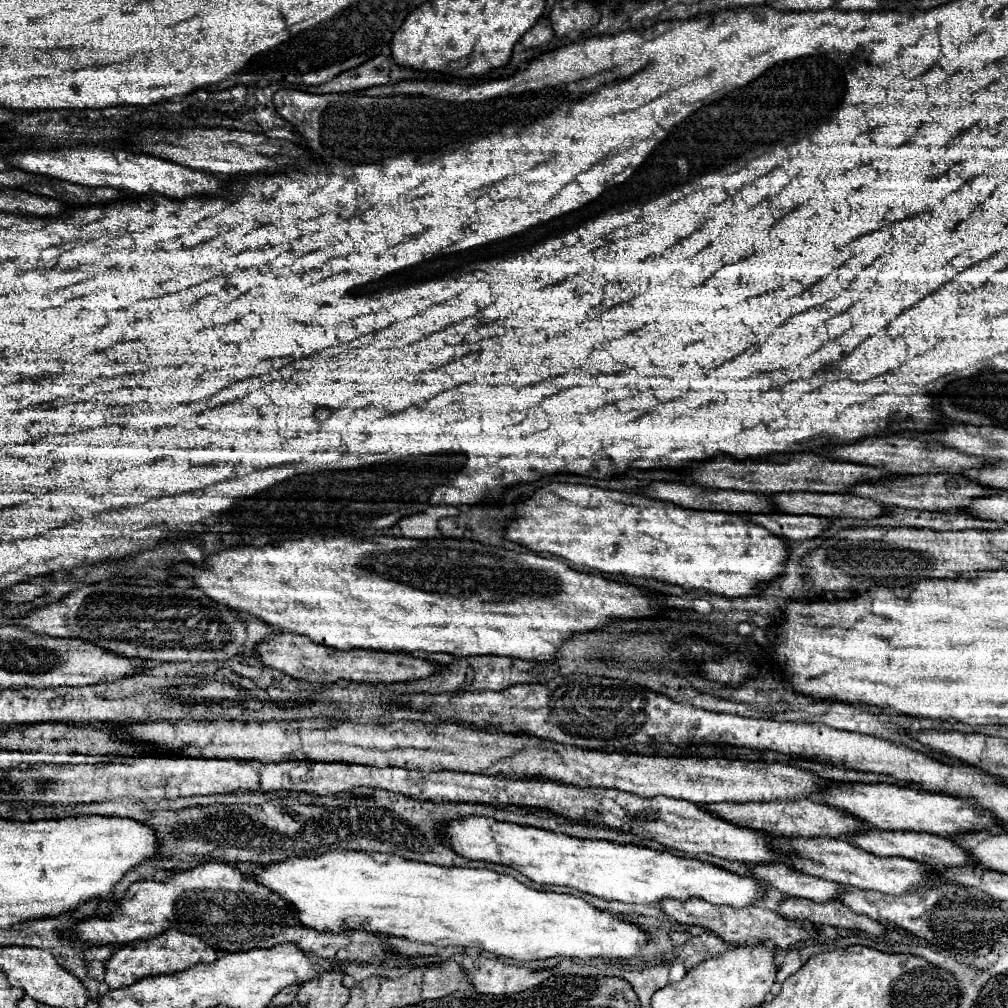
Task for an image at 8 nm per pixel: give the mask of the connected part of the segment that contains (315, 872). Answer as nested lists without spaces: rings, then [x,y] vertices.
[[[334,850],[316,858],[290,858],[280,864],[268,864],[256,870],[254,876],[260,884],[280,894],[296,910],[296,918],[314,930],[368,930],[386,936],[404,936],[408,940],[434,944],[434,946],[478,946],[496,956],[508,956],[520,962],[546,960],[546,958],[634,958],[650,942],[646,930],[632,920],[614,916],[594,908],[592,904],[572,894],[544,892],[528,888],[508,874],[488,868],[444,868],[400,856],[368,854],[352,850]]]

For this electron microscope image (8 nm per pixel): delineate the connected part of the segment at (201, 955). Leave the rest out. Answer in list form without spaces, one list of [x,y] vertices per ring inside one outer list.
[[[168,930],[150,940],[136,940],[136,942],[118,946],[114,950],[112,958],[106,962],[104,982],[108,984],[108,988],[116,990],[116,988],[130,986],[152,974],[174,974],[174,972],[182,972],[184,968],[190,968],[194,964],[200,964],[200,962],[210,964],[214,960],[216,960],[216,952],[210,946],[206,946],[202,940],[198,940],[196,936],[182,934],[178,930]]]

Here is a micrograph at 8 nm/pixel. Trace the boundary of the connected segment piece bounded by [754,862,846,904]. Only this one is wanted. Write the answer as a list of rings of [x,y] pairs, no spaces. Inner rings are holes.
[[[784,862],[758,864],[758,866],[754,866],[754,874],[788,896],[808,898],[808,900],[814,900],[820,904],[838,900],[846,892],[846,886],[840,886],[840,884],[824,880],[824,878],[808,876]]]

